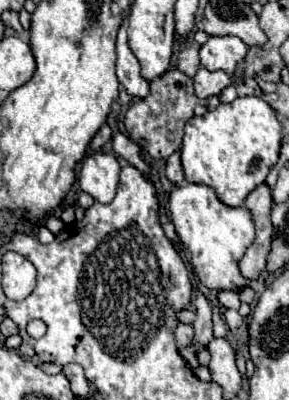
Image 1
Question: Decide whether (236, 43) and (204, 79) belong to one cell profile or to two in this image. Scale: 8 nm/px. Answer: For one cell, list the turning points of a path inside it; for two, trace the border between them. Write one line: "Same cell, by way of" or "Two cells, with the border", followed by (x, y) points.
Two cells, with the border (201, 66), (204, 66), (205, 68), (207, 68), (207, 70), (212, 71), (222, 70), (231, 77)

